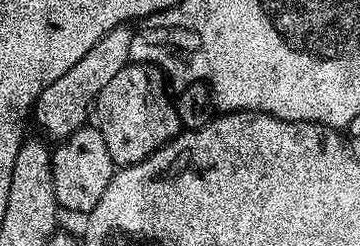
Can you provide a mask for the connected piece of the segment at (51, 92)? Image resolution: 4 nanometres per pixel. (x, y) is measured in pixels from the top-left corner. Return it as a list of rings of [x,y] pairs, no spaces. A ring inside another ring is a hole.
[[[128,26],[116,27],[111,29],[111,33],[103,33],[103,37],[95,41],[95,46],[87,53],[83,53],[83,58],[75,61],[75,65],[71,65],[71,69],[67,69],[67,73],[63,73],[63,77],[55,81],[55,85],[47,85],[47,89],[43,89],[43,93],[38,95],[35,104],[35,123],[37,119],[38,125],[46,131],[44,134],[50,140],[66,139],[90,122],[97,95],[103,93],[104,87],[111,82],[111,77],[115,77],[115,73],[119,73],[119,69],[123,69],[131,62],[129,50],[132,40],[133,31]]]

